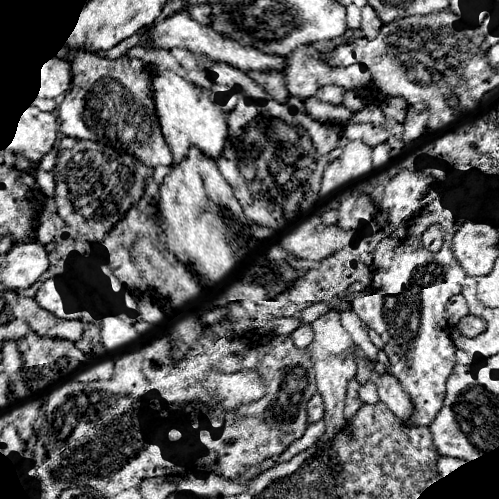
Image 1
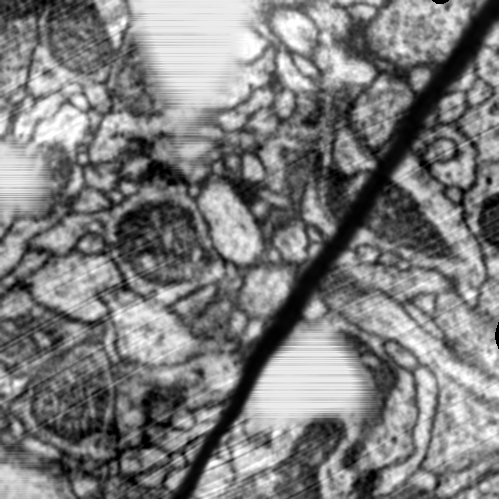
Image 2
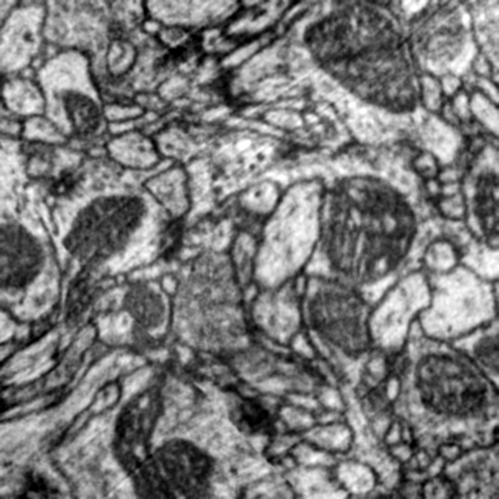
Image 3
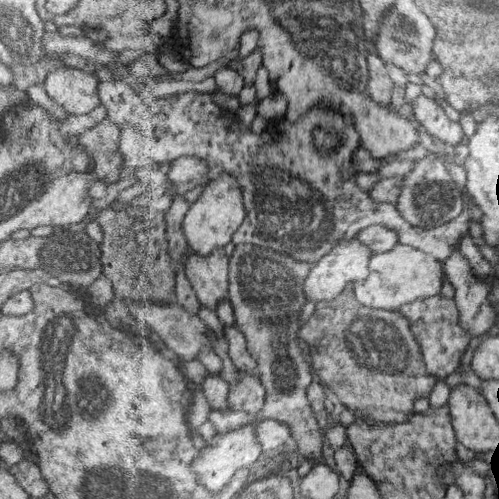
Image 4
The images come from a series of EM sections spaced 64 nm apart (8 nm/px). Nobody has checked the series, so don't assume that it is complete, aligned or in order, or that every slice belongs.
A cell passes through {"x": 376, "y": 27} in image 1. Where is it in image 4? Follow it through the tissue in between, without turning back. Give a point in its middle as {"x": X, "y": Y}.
{"x": 381, "y": 84}

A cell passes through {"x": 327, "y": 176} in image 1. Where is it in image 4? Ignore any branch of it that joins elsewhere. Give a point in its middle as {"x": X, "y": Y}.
{"x": 211, "y": 222}

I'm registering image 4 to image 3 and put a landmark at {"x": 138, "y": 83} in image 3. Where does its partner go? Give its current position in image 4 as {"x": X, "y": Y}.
{"x": 86, "y": 9}

